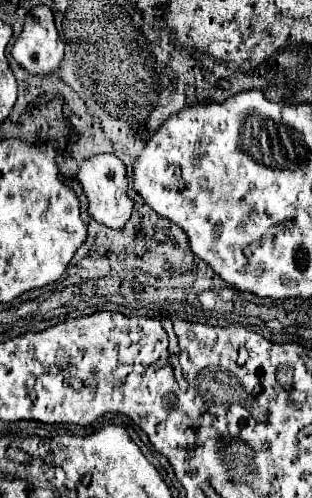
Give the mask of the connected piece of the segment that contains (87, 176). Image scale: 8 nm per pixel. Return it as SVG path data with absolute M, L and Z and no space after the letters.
M95 155L91 159L85 159L79 167L77 181L81 183L87 199L89 199L89 215L111 229L121 229L131 211L133 211L133 201L129 199L129 175L125 163L117 155Z

